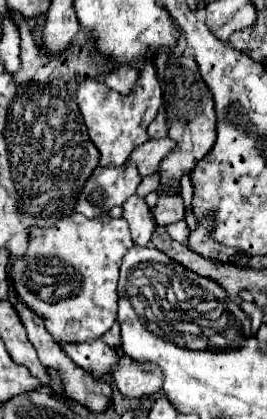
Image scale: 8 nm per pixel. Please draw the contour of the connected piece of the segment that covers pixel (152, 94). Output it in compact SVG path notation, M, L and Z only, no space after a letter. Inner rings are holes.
M147 58L143 62L143 68L139 68L139 78L137 84L131 88L127 96L107 88L103 82L87 78L79 84L77 88L77 104L81 108L83 120L87 124L87 132L95 148L99 150L99 164L115 164L123 166L131 152L141 146L143 142L149 140L147 136L147 126L155 120L157 108L161 106L163 100L163 88L157 76L157 70L153 66L153 60Z

